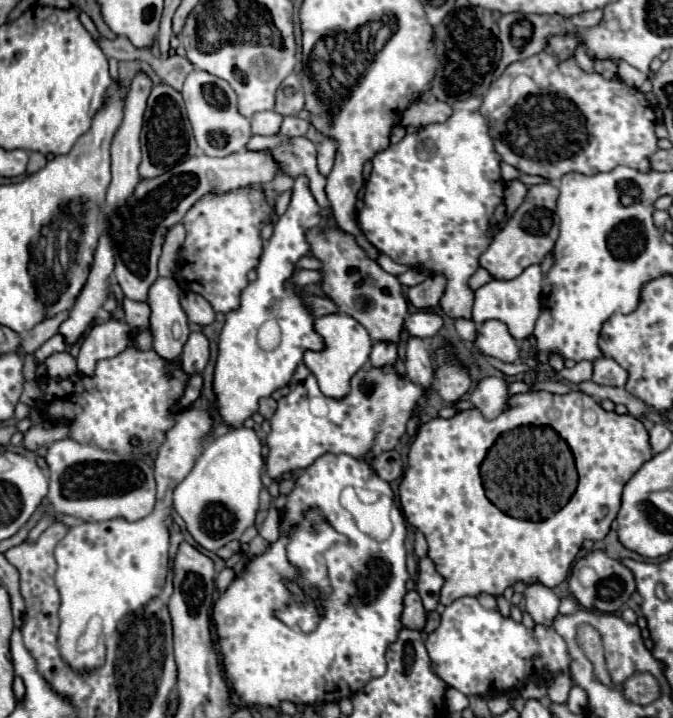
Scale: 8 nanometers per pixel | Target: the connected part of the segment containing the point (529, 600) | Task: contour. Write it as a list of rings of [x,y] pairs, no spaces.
[[[539,581],[525,585],[525,593],[523,595],[525,595],[525,607],[527,607],[529,615],[533,617],[533,621],[551,625],[553,617],[559,613],[557,611],[559,597],[549,587],[545,587]]]

